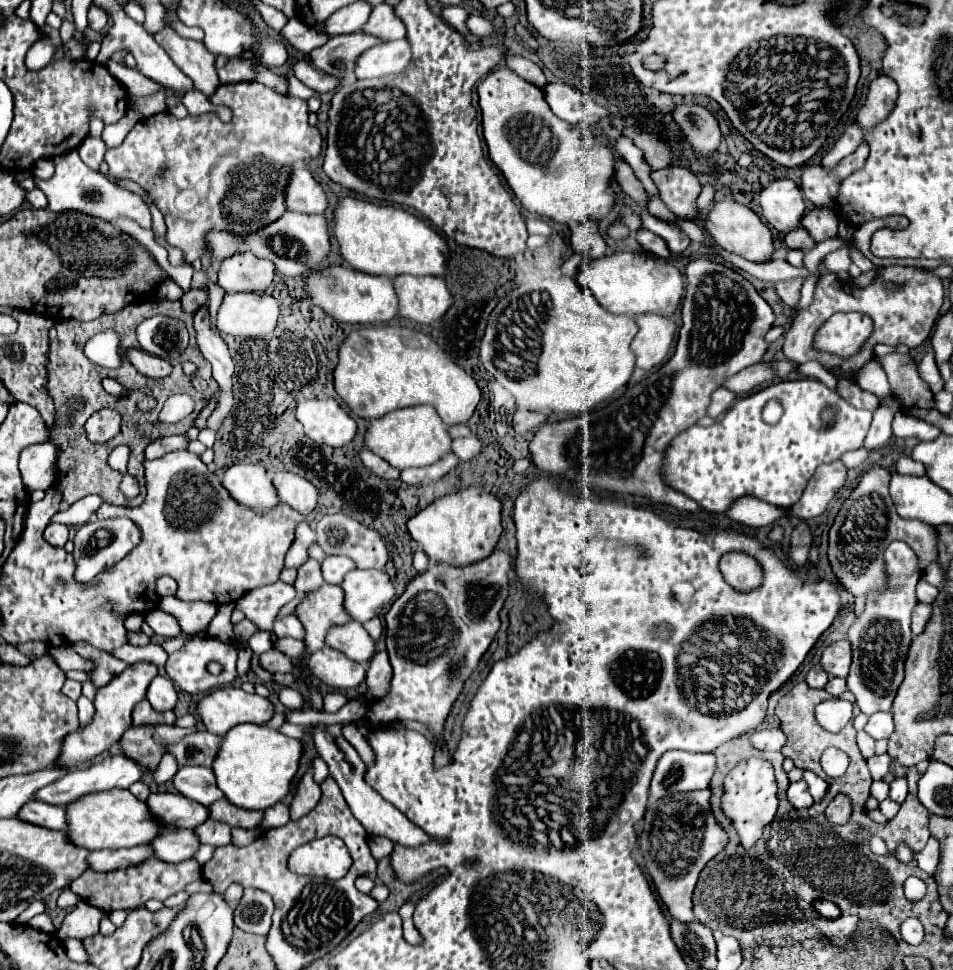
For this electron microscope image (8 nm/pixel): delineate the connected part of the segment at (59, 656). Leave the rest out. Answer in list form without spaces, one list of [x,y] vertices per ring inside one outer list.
[[[62,645],[62,647],[48,647],[46,653],[56,661],[56,665],[60,665],[62,671],[70,671],[70,669],[78,669],[78,671],[90,671],[92,663],[82,659],[70,645]]]

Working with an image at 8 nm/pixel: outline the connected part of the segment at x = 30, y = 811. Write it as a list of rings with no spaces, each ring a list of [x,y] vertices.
[[[32,799],[18,811],[18,817],[22,821],[32,823],[32,825],[40,825],[40,827],[46,827],[46,829],[60,831],[60,829],[66,829],[64,811],[66,811],[64,807],[56,807],[56,805]]]

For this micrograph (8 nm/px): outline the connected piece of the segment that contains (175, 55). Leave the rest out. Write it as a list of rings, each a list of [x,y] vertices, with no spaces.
[[[166,17],[166,29],[154,35],[154,39],[166,49],[170,59],[194,81],[194,89],[212,97],[220,85],[216,73],[216,57],[204,49],[202,43],[192,39],[182,39],[170,29],[170,17]]]

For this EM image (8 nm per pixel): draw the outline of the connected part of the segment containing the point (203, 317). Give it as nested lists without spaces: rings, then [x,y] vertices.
[[[206,303],[202,309],[196,311],[194,315],[194,331],[196,331],[196,341],[198,347],[202,351],[202,355],[210,361],[212,365],[212,375],[216,379],[216,383],[222,387],[222,397],[220,397],[220,405],[214,411],[214,415],[208,419],[208,427],[210,429],[218,429],[222,419],[230,413],[232,409],[232,375],[234,375],[234,363],[232,357],[228,353],[226,343],[222,341],[222,337],[218,333],[214,333],[212,329],[212,321],[210,321],[210,305]]]

